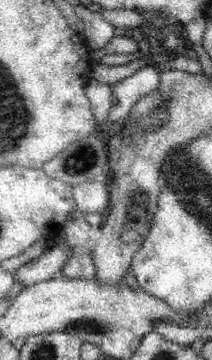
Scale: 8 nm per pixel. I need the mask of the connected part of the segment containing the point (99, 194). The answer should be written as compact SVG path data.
M86 181L73 186L76 210L86 214L102 214L109 208L109 183L108 181Z

